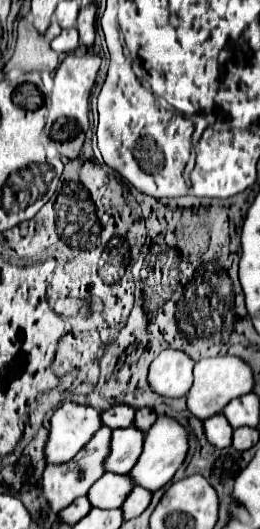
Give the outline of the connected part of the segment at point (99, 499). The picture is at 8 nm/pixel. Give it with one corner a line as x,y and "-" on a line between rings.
105,473
103,477
99,477
99,481
95,481
95,485
91,485
91,489
87,491
87,499
91,507
119,509
131,489
133,485
127,475

